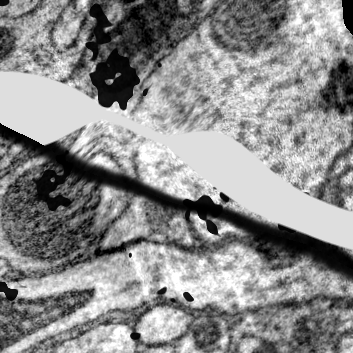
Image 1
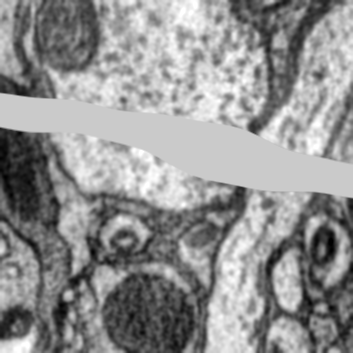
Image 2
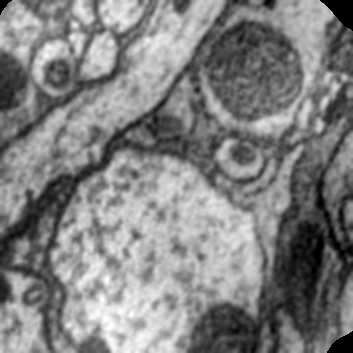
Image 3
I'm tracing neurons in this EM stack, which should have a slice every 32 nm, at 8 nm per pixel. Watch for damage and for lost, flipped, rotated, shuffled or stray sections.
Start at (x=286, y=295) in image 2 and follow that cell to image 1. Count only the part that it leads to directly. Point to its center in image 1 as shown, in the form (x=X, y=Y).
(x=164, y=325)

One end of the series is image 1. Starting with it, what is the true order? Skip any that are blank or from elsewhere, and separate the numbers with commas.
1, 3, 2

